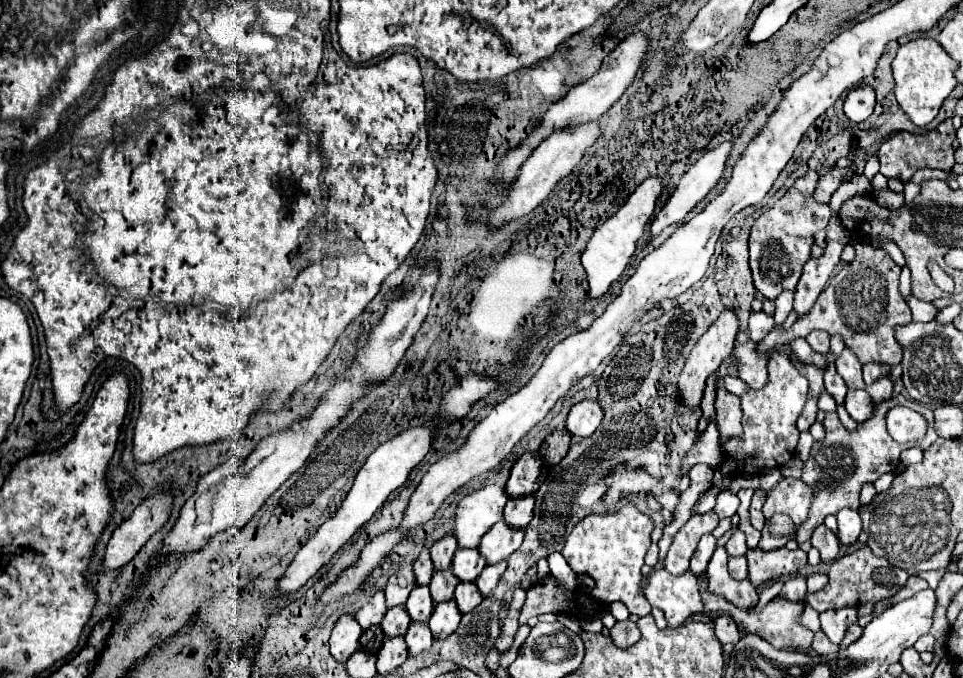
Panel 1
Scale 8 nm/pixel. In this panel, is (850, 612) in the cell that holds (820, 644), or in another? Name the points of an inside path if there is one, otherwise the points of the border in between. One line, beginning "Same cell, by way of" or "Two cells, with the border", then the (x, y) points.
Two cells, with the border (821, 630), (826, 634), (826, 637), (828, 637), (828, 639), (832, 643), (839, 644)

